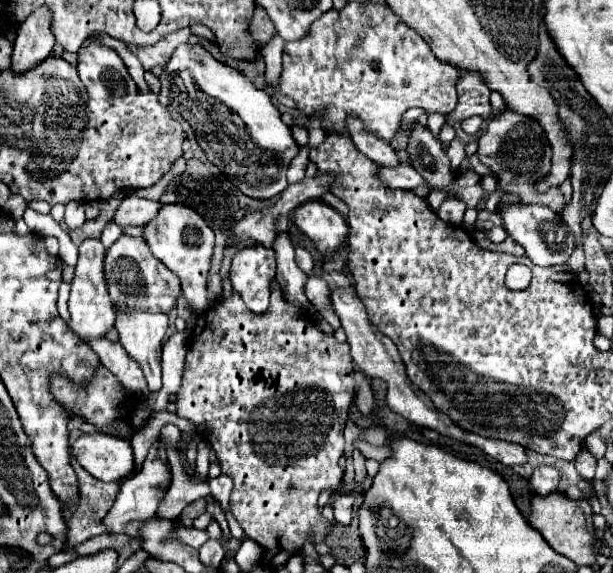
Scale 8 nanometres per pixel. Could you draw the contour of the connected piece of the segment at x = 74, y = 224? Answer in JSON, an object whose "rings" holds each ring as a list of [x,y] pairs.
{"rings":[[[70,202],[66,204],[66,216],[64,216],[64,222],[68,224],[70,230],[76,230],[84,224],[84,204],[82,202]]]}

